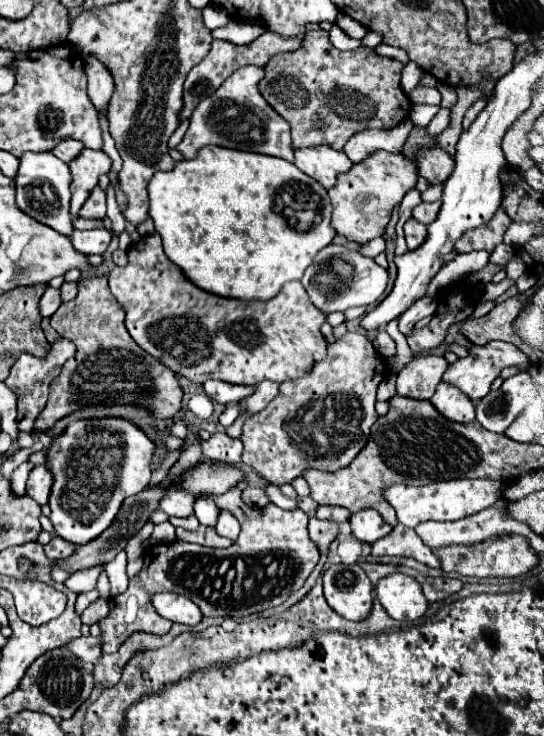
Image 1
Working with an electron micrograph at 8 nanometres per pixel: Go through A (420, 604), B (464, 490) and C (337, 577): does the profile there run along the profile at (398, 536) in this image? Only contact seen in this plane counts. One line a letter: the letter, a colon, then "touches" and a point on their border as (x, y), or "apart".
A: apart
B: touches (406, 526)
C: apart

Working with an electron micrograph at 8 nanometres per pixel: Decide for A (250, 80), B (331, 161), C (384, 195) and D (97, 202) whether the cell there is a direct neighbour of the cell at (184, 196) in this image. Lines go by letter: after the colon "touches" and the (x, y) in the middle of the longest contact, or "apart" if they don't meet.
A: touches (241, 150)
B: touches (310, 177)
C: touches (332, 213)
D: apart

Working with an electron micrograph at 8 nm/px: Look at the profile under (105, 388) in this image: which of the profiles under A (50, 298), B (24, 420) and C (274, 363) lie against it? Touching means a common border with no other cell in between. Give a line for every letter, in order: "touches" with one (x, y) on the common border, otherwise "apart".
A: touches (56, 311)
B: touches (56, 378)
C: touches (132, 336)

